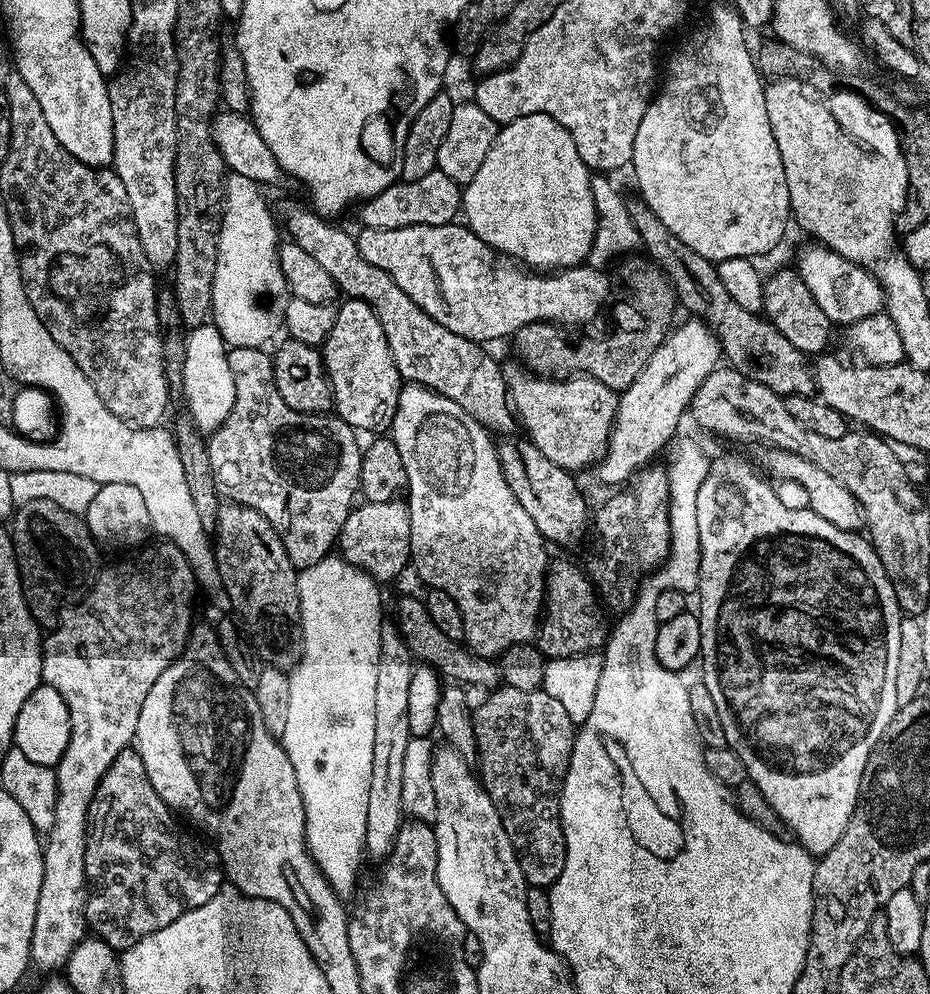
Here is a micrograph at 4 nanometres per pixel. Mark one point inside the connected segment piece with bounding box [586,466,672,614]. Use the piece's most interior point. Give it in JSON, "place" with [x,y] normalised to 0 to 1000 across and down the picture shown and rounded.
{"place":[682,549]}

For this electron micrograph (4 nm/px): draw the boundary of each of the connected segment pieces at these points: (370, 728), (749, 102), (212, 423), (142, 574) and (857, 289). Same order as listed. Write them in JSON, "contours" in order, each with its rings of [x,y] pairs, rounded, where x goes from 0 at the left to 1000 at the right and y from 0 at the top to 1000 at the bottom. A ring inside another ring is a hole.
{"contours":[[[[355,557],[346,566],[326,572],[322,576],[318,589],[323,595],[323,638],[325,651],[323,665],[313,673],[312,714],[308,717],[308,734],[303,747],[312,763],[312,771],[316,771],[316,783],[320,783],[320,795],[327,808],[327,846],[331,849],[331,857],[335,865],[344,872],[344,878],[353,884],[353,890],[361,896],[362,901],[374,903],[383,893],[383,876],[387,873],[387,861],[391,857],[394,843],[394,810],[398,796],[398,771],[402,767],[402,689],[406,683],[406,654],[409,653],[409,596],[405,585],[395,575],[383,571],[365,558]]],[[[782,3],[778,4],[772,5],[767,10],[766,17],[761,20],[761,28],[751,29],[719,58],[718,77],[715,80],[713,77],[708,92],[697,105],[695,115],[690,115],[686,135],[682,135],[682,155],[677,166],[677,173],[684,176],[684,185],[688,188],[686,190],[688,200],[695,203],[695,207],[699,207],[699,211],[703,211],[703,215],[708,215],[708,220],[720,230],[720,235],[726,235],[731,242],[738,243],[738,247],[742,247],[742,252],[755,256],[755,260],[767,264],[799,258],[816,260],[815,258],[832,253],[838,247],[847,225],[849,229],[852,215],[849,191],[845,191],[845,171],[841,171],[841,155],[837,155],[837,143],[832,143],[832,131],[828,131],[828,119],[824,119],[824,99],[822,98],[824,85],[817,69],[813,67],[810,49],[804,49],[804,44],[800,41],[802,29],[799,20],[796,19],[790,8]]],[[[227,324],[214,326],[201,335],[197,405],[202,406],[201,418],[206,420],[208,427],[219,437],[231,435],[243,416],[247,416],[247,408],[252,408],[252,376],[247,376],[245,350],[239,336]]],[[[183,545],[168,546],[172,547],[160,546],[145,557],[134,558],[138,559],[134,563],[117,571],[116,568],[109,570],[95,599],[72,613],[66,619],[65,627],[45,644],[45,684],[58,690],[67,706],[71,706],[71,714],[75,718],[75,740],[67,763],[58,771],[61,783],[58,827],[45,849],[47,878],[45,895],[41,899],[32,961],[38,973],[39,970],[43,974],[60,974],[63,970],[66,973],[77,955],[91,943],[90,850],[95,847],[95,815],[99,810],[99,801],[123,763],[127,763],[129,756],[145,745],[148,718],[153,718],[153,706],[157,706],[161,690],[170,686],[170,678],[174,678],[174,674],[184,670],[197,656],[209,631],[206,595],[212,595],[213,589],[206,570],[191,549]]],[[[881,243],[872,247],[874,249],[869,249],[861,256],[860,263],[855,263],[854,269],[862,284],[867,284],[870,289],[871,296],[875,296],[875,304],[880,304],[884,316],[888,316],[888,320],[892,320],[896,327],[911,328],[927,320],[935,320],[951,310],[948,288],[933,275],[932,270],[905,260],[905,256],[886,248]]]]}

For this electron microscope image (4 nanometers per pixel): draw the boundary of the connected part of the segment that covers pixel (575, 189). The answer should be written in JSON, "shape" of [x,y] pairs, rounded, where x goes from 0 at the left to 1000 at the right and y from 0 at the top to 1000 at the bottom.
{"shape":[[[566,115],[553,123],[541,126],[534,132],[531,147],[527,147],[527,155],[523,155],[518,167],[514,167],[514,175],[510,175],[510,179],[505,179],[505,183],[498,186],[497,217],[501,222],[502,229],[514,239],[518,239],[518,243],[523,243],[527,248],[543,254],[545,258],[551,258],[554,262],[558,262],[560,266],[569,271],[601,272],[616,270],[618,266],[626,266],[631,263],[632,257],[635,256],[637,244],[640,241],[641,213],[639,198],[635,195],[637,178],[638,174],[630,167],[630,163],[626,163],[626,155],[622,155],[622,147],[617,147],[617,139],[613,139],[613,135],[603,125],[596,123],[596,119],[591,119],[587,115]]]}

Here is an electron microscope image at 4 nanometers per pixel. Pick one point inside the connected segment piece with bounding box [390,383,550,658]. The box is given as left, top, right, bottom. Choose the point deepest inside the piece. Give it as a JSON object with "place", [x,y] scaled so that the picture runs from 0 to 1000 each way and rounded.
{"place":[504,539]}

